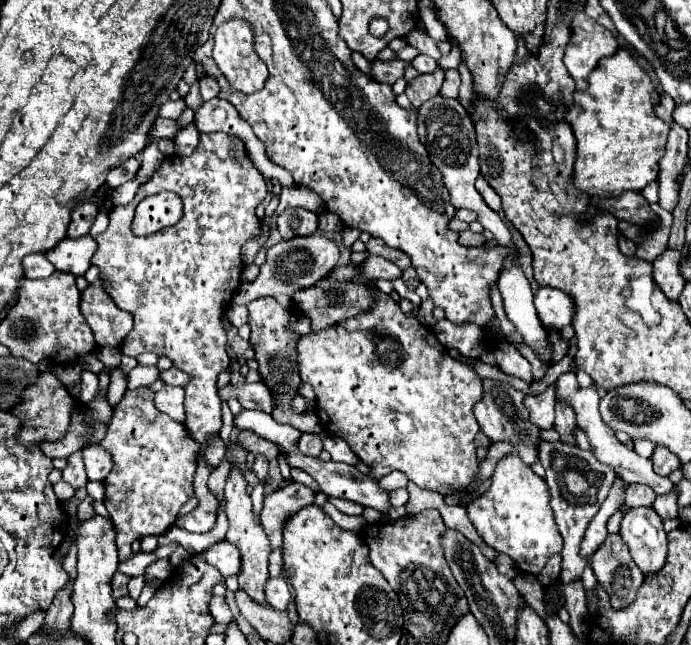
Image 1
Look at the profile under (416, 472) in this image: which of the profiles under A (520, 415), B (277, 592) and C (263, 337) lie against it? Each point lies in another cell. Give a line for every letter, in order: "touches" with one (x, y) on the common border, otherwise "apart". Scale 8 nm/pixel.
A: touches (476, 403)
B: apart
C: touches (297, 360)

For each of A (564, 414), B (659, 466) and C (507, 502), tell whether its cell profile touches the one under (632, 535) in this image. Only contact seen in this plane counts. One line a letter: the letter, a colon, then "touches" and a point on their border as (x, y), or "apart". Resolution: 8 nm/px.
A: apart
B: apart
C: apart

